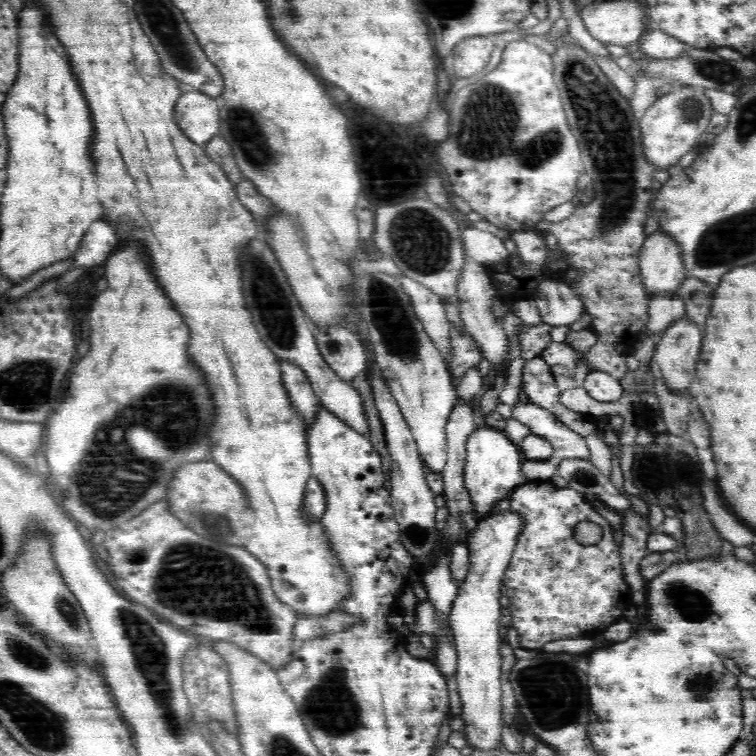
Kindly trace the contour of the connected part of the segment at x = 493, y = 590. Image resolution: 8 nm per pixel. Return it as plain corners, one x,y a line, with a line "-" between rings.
501,511
478,523
468,537
466,545
470,551
470,568
459,594
450,610
450,629
456,643
457,664
456,684
462,702
461,719
464,722
463,734
469,748
496,750
501,742
503,720
501,717
502,654
500,653
500,588
503,587
503,574
509,565
518,535
525,529
526,520
514,512

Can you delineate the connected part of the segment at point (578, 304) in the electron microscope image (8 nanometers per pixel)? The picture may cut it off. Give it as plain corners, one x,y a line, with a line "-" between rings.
562,279
542,282
532,304
541,322
550,326
571,325
585,312
583,298

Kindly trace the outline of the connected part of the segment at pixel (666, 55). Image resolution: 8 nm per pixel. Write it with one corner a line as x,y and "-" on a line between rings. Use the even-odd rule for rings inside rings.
652,24
653,29
646,32
639,40
640,51
652,58
670,59
680,56
687,48
676,38
670,37
660,30
657,25

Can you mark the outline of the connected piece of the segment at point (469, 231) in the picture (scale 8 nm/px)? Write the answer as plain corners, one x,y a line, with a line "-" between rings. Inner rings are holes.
467,226
463,230
463,245
470,259
478,264
500,263
509,256
504,240
488,231

